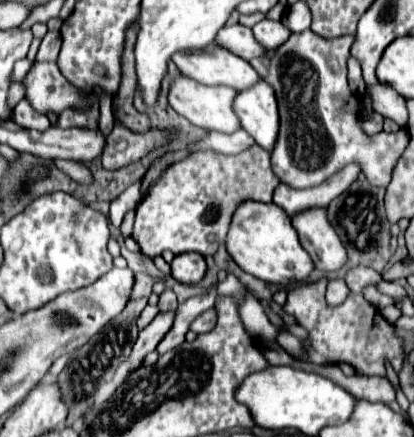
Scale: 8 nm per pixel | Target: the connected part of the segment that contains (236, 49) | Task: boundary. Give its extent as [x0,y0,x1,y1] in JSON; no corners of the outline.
[214,25,266,61]

